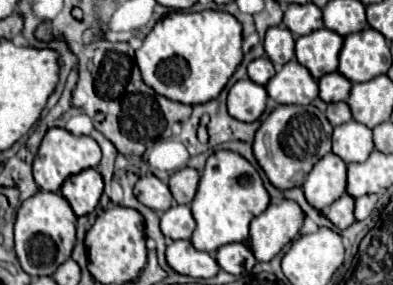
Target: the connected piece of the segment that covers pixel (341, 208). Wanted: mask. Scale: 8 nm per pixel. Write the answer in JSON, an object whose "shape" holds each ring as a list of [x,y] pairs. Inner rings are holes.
{"shape":[[[350,194],[340,196],[336,202],[330,204],[330,208],[326,210],[326,218],[330,222],[334,222],[340,230],[348,228],[356,218],[354,218],[354,198],[350,198]]]}

